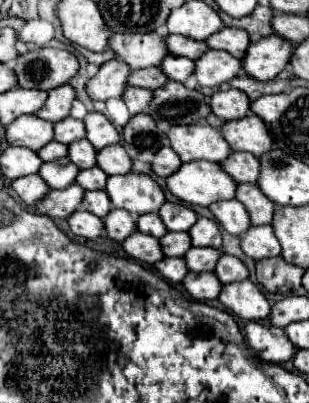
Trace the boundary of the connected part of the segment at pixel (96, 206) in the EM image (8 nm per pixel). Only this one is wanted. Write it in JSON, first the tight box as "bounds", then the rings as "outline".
{"bounds":[80,190,112,218],"outline":[[[96,190],[96,192],[88,192],[84,196],[80,208],[94,212],[100,218],[106,218],[106,214],[112,210],[112,202],[110,202],[110,196],[104,190]]]}

